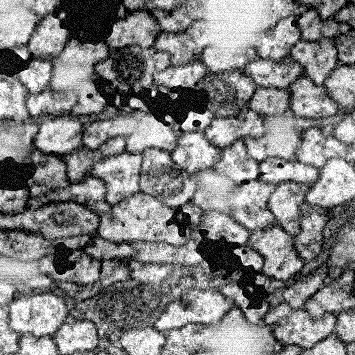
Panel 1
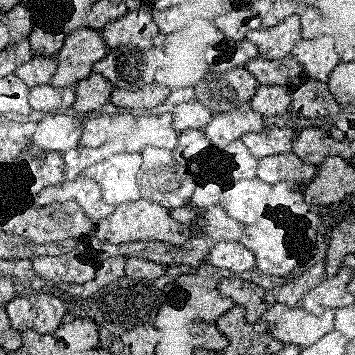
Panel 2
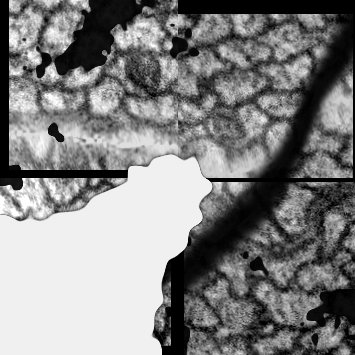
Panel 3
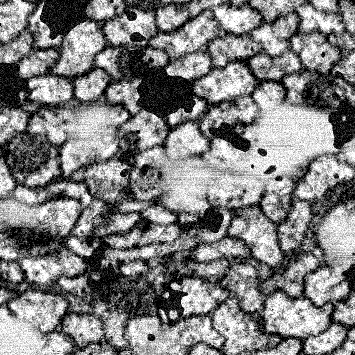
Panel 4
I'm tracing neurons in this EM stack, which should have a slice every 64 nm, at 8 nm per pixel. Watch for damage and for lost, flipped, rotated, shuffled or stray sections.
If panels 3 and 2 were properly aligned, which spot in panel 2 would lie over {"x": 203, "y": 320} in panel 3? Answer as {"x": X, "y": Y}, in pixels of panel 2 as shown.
{"x": 214, "y": 342}

